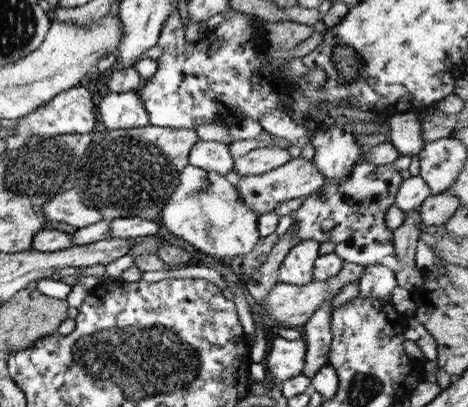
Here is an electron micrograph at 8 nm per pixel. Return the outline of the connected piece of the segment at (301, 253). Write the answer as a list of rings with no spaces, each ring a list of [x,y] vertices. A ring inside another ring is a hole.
[[[314,239],[296,243],[284,257],[279,268],[277,280],[279,283],[308,286],[314,282],[314,261],[321,254],[321,242]]]

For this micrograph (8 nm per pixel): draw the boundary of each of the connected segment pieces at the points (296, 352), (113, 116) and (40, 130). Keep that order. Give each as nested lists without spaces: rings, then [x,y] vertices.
[[[303,328],[299,330],[302,333],[302,339],[287,340],[277,336],[268,352],[267,375],[269,380],[277,386],[281,386],[287,378],[303,373],[306,364],[307,343],[305,330]]]
[[[143,83],[137,90],[131,90],[130,92],[122,92],[117,94],[106,94],[98,108],[100,108],[99,118],[102,120],[102,124],[106,127],[106,130],[127,130],[130,128],[141,128],[150,124],[149,116],[144,108],[143,102],[141,102],[138,96],[138,91],[141,89]]]
[[[81,84],[69,88],[64,92],[58,93],[52,100],[31,112],[28,116],[20,118],[20,124],[14,128],[14,136],[8,137],[5,148],[6,153],[12,152],[14,149],[24,148],[31,138],[52,138],[58,134],[68,133],[91,133],[96,125],[95,111],[92,107],[95,106],[92,101],[93,92],[88,87],[83,87]]]

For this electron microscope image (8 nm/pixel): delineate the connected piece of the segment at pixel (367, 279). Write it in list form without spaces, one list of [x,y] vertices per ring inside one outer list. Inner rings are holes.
[[[381,262],[368,264],[364,268],[364,273],[359,280],[359,296],[361,298],[384,298],[387,299],[392,294],[394,287],[398,286],[394,270],[382,266]]]

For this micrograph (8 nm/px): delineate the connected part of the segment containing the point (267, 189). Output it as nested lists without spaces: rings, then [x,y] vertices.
[[[294,158],[286,162],[280,168],[266,172],[262,175],[242,177],[238,176],[232,179],[236,196],[251,210],[254,210],[258,216],[272,213],[274,208],[282,205],[282,202],[293,199],[305,199],[312,194],[317,193],[321,186],[326,183],[324,174],[318,172],[315,164],[304,158]]]

